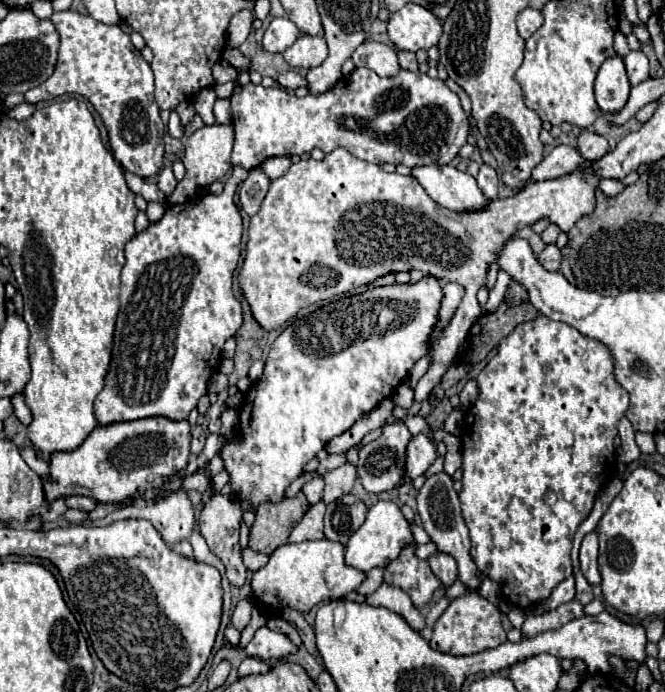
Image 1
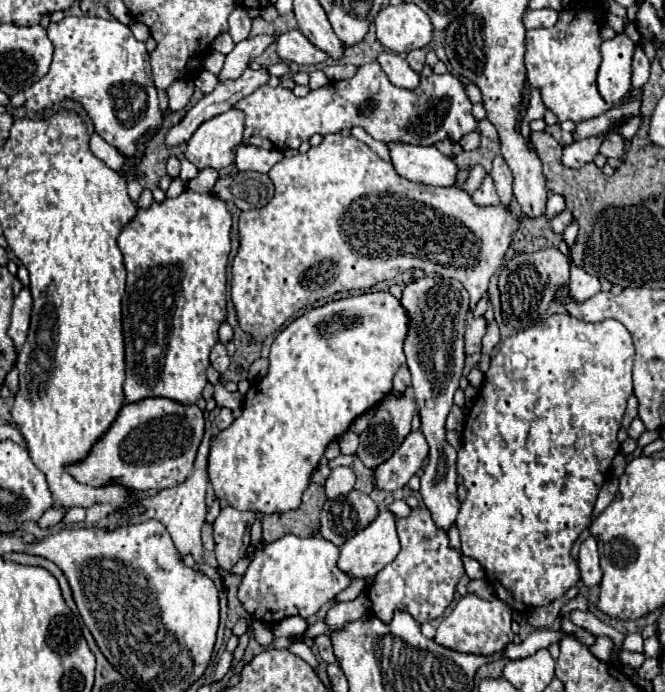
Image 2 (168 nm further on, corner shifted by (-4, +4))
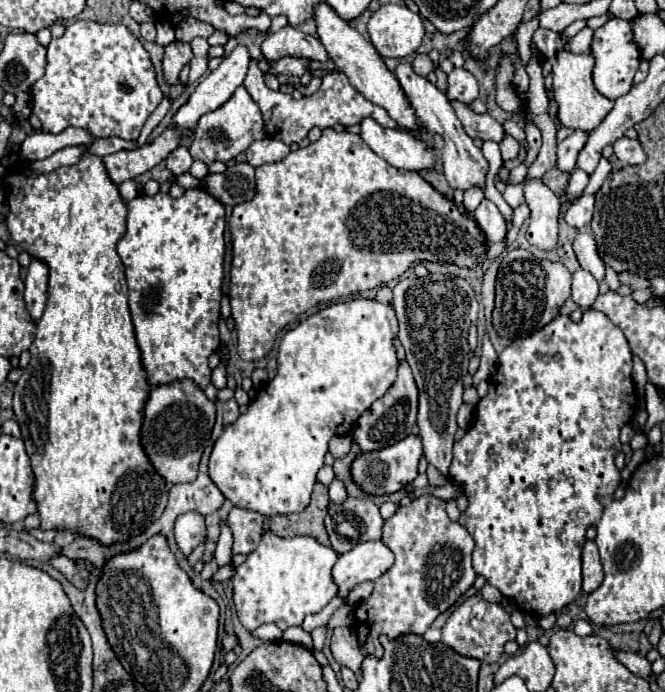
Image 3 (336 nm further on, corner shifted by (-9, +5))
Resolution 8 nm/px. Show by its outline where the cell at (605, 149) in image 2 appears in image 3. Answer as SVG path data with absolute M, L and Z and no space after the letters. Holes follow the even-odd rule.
M627 137L615 141L615 155L623 165L641 165L647 159L641 143L637 139L627 139Z

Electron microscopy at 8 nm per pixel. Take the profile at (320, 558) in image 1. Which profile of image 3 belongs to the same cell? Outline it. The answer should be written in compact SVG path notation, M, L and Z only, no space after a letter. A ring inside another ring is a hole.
M265 531L259 547L233 575L233 603L243 627L253 631L263 623L275 623L285 631L291 625L301 625L305 615L319 613L337 595L337 585L331 579L335 561L337 553L313 537L283 539Z

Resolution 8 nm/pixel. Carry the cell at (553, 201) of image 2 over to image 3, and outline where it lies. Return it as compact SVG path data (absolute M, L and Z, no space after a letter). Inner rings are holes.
M575 167L573 169L573 173L571 173L571 179L569 179L569 187L567 187L567 199L569 197L579 197L581 195L581 191L587 187L587 183L589 183L589 175L583 171L583 169L579 169L579 167Z

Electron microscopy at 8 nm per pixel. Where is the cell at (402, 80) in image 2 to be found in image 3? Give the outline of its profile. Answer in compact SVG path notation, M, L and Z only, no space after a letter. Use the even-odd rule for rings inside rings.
M399 63L397 69L395 69L395 75L397 75L405 95L409 97L413 109L417 111L419 123L427 131L439 133L443 137L443 141L445 141L445 145L441 149L441 161L443 161L443 173L445 173L449 185L453 189L461 189L461 191L467 191L471 187L485 189L485 179L487 179L487 173L489 173L489 163L483 157L481 149L473 145L473 139L463 131L459 119L455 117L455 111L453 111L453 107L451 107L451 103L447 99L447 95L441 93L435 85L431 85L425 77L413 73L413 67L409 63Z

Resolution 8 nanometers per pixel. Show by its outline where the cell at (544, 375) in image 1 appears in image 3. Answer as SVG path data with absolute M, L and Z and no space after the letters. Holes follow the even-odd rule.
M589 309L583 313L583 319L579 323L573 323L567 315L555 317L549 325L545 325L541 331L533 333L527 339L513 341L501 355L499 355L499 367L495 371L495 379L489 379L489 393L485 399L477 405L477 417L471 429L465 433L463 439L455 441L453 445L453 461L449 465L449 477L463 487L465 497L469 499L467 511L461 513L459 523L473 535L475 539L475 551L473 551L473 569L483 575L493 587L497 587L503 597L511 599L523 613L535 613L537 617L545 617L551 613L561 613L563 607L573 603L577 595L581 593L581 549L585 543L585 531L587 527L595 525L601 519L601 513L607 503L613 501L613 493L617 485L621 483L621 473L615 467L615 455L621 451L619 431L623 425L631 423L637 397L635 387L631 381L631 349L625 341L625 335L621 329L617 329L601 311Z

